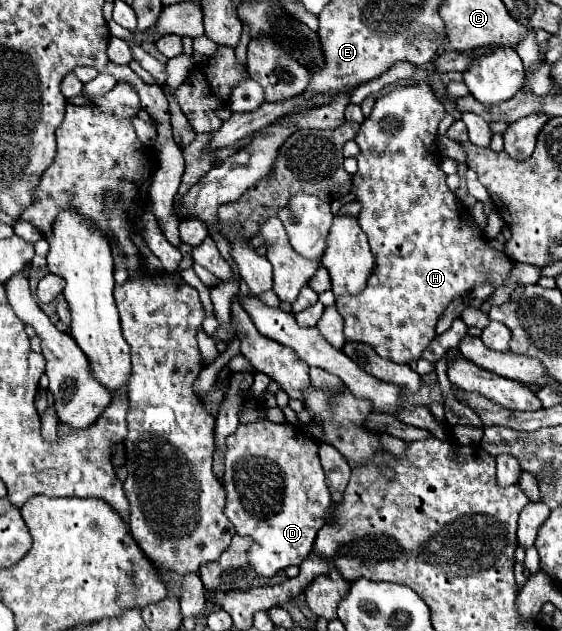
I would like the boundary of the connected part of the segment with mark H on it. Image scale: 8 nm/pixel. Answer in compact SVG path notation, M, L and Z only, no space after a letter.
M415 83L415 85L405 85L405 87L395 87L393 91L385 93L383 97L379 97L375 101L375 107L373 107L373 113L371 117L367 117L363 123L361 123L361 131L359 135L355 137L357 145L361 147L361 153L357 155L357 163L359 163L359 171L353 175L353 193L357 195L357 201L361 201L363 209L359 213L359 223L361 223L361 229L365 231L367 239L369 239L369 245L371 245L371 253L375 257L375 269L371 271L369 279L367 279L367 287L359 293L359 295L341 295L337 297L337 311L341 313L341 317L345 319L345 337L349 341L359 341L359 343L367 343L371 345L377 355L385 357L385 359L391 359L395 363L411 363L415 359L421 357L421 353L429 347L429 343L435 339L435 323L437 319L443 315L443 311L447 309L447 305L461 297L463 293L467 291L473 291L477 285L485 283L485 281L491 281L495 287L503 285L503 281L507 279L511 267L513 267L513 261L509 257L503 257L499 251L495 251L493 247L489 247L489 241L487 237L475 227L473 223L473 217L469 213L467 207L463 207L455 193L449 191L449 187L445 185L445 173L439 169L439 151L437 151L437 125L439 121L445 117L445 109L443 105L439 103L439 99L435 97L435 93L431 91L431 87L427 83Z

